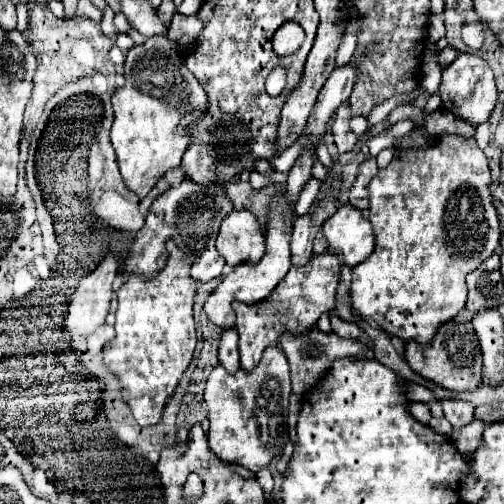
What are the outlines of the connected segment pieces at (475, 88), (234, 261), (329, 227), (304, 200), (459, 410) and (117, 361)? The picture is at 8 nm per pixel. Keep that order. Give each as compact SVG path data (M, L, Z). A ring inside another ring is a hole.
M460 54L444 72L442 72L442 84L440 88L448 88L448 112L454 114L456 118L466 120L472 126L480 126L490 120L490 114L496 106L496 84L494 84L494 74L490 66L474 54ZM472 74L472 82L468 78Z
M234 210L224 218L216 240L228 266L256 264L264 254L264 234L250 210Z
M342 204L322 224L322 234L326 242L342 254L344 264L350 268L366 260L374 250L372 224L352 204Z
M312 176L304 187L304 190L300 193L298 202L295 204L294 208L297 216L303 216L309 211L320 190L320 186L321 183Z
M444 400L442 408L444 408L444 416L448 418L454 430L460 430L462 426L474 420L474 406L464 400Z
M168 242L166 248L170 258L154 280L144 282L140 276L130 276L118 290L116 338L102 350L108 372L120 380L120 398L130 406L140 426L160 422L162 410L174 394L196 348L192 306L198 282L190 276L192 262L188 256L184 256L174 242Z

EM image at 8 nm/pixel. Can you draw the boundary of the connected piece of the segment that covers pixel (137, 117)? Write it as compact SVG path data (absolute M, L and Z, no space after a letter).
M148 38L146 44L134 46L126 54L126 84L124 88L116 90L112 96L114 106L114 124L112 124L112 146L118 156L120 172L124 184L140 198L144 198L152 186L172 168L178 168L186 148L190 146L190 128L204 118L208 112L208 96L204 88L198 84L194 74L182 64L182 58L176 52L176 44L168 38Z

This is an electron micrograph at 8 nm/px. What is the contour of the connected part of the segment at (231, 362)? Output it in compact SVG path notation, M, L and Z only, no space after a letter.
M228 328L224 330L222 338L220 338L220 350L218 350L218 358L222 362L222 366L228 372L236 372L240 368L240 355L238 349L238 332L236 328Z

